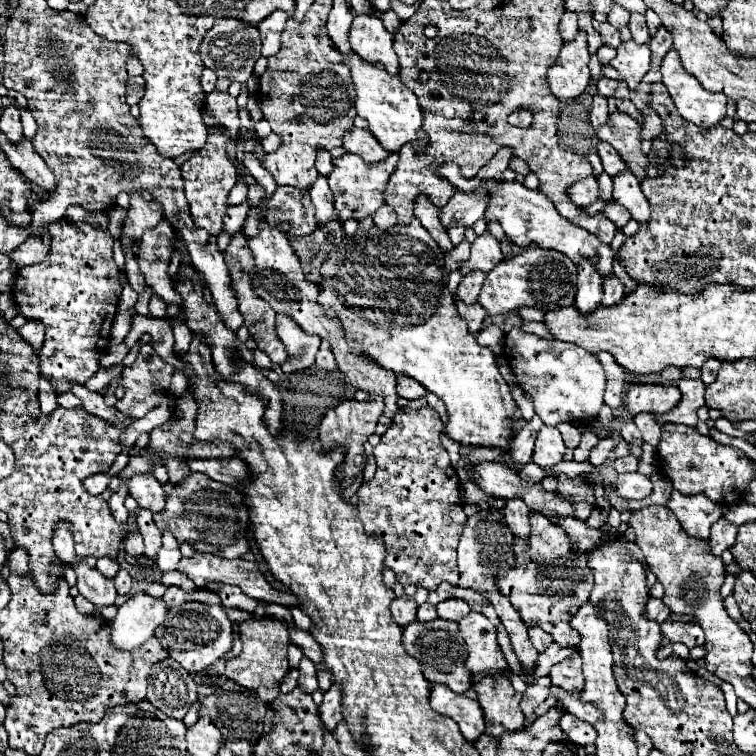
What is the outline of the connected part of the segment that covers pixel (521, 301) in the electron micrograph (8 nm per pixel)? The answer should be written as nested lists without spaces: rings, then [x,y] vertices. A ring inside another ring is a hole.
[[[530,246],[518,256],[500,262],[494,270],[486,274],[486,282],[478,296],[480,306],[488,314],[506,314],[518,306],[532,306],[542,312],[558,310],[562,306],[572,306],[576,296],[576,264],[554,250],[542,250]]]

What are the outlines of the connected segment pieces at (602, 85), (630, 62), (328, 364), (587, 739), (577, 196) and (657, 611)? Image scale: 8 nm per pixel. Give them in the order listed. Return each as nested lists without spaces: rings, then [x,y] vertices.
[[[602,76],[602,78],[598,80],[598,92],[600,92],[602,96],[606,96],[606,98],[614,94],[616,86],[618,86],[618,80],[610,80],[610,78],[606,78],[606,76]]]
[[[634,40],[622,42],[610,66],[616,68],[622,74],[628,88],[634,90],[650,68],[650,48],[646,44],[636,44]]]
[[[322,340],[322,346],[316,354],[316,366],[322,370],[336,370],[336,362],[334,362],[334,354],[330,350],[330,344],[326,340]]]
[[[562,714],[562,720],[560,720],[560,726],[564,730],[564,734],[578,746],[586,746],[586,744],[592,744],[594,742],[594,728],[588,724],[588,722],[582,722],[578,720],[576,716],[572,714]]]
[[[586,178],[586,180],[578,180],[568,188],[568,196],[570,202],[574,206],[588,206],[598,198],[598,180],[596,178]]]
[[[650,598],[648,604],[646,604],[646,616],[652,618],[652,620],[656,620],[658,624],[662,624],[662,622],[666,622],[670,618],[670,608],[666,608],[662,604],[662,600]]]

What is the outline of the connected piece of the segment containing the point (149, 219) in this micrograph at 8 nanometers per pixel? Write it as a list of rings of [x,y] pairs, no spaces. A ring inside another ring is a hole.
[[[130,192],[130,208],[128,208],[128,218],[122,228],[122,238],[120,242],[124,246],[134,246],[134,238],[142,238],[142,234],[156,226],[164,218],[162,204],[156,200],[146,202],[138,192]]]

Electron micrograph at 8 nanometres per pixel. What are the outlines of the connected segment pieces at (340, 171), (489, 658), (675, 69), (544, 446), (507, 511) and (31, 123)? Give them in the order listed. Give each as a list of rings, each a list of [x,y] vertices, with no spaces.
[[[344,154],[342,158],[334,160],[334,170],[328,176],[328,184],[330,190],[334,192],[336,214],[342,218],[342,222],[354,218],[354,208],[362,208],[362,218],[364,218],[372,216],[384,204],[384,188],[396,164],[398,164],[398,154],[390,154],[386,160],[382,160],[382,164],[374,164],[374,168],[370,168],[370,164],[366,164],[360,156],[354,154]]]
[[[470,612],[460,620],[460,632],[468,644],[470,654],[466,666],[472,674],[488,670],[504,672],[508,668],[496,642],[496,628],[486,616],[482,616],[480,612]]]
[[[674,48],[666,54],[662,62],[662,82],[666,84],[678,108],[678,114],[684,120],[708,130],[718,126],[726,116],[728,98],[722,94],[706,92],[692,74],[686,74]]]
[[[544,426],[538,434],[538,440],[536,440],[536,446],[534,446],[534,464],[538,464],[542,470],[546,470],[550,476],[552,474],[552,466],[556,466],[562,456],[564,456],[564,442],[562,442],[562,436],[558,432],[558,428],[550,428],[550,426]]]
[[[512,498],[512,500],[506,500],[506,506],[504,506],[504,520],[506,524],[510,526],[510,530],[526,540],[528,534],[530,534],[530,524],[528,524],[528,506],[524,504],[522,498]]]
[[[20,107],[21,123],[23,127],[24,136],[27,137],[31,142],[37,131],[37,124],[32,116],[32,113],[27,109]]]

